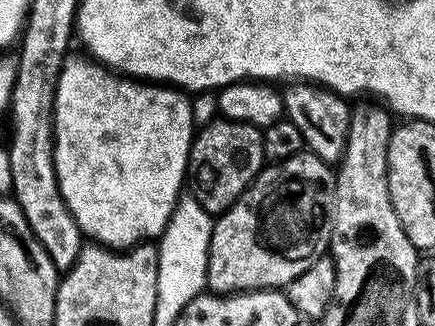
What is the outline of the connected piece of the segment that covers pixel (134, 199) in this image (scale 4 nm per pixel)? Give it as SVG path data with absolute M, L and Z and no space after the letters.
M73 55L64 61L54 98L54 150L52 153L58 174L58 186L62 190L62 198L66 198L66 206L70 206L70 214L76 219L81 232L89 241L117 250L127 250L136 247L137 244L155 241L166 230L172 212L176 208L176 201L182 195L180 187L185 187L186 184L188 155L192 149L194 135L192 100L183 91L171 86L125 78L105 68L103 64L97 64L91 58L85 58L83 55L80 55L81 57L75 56Z

